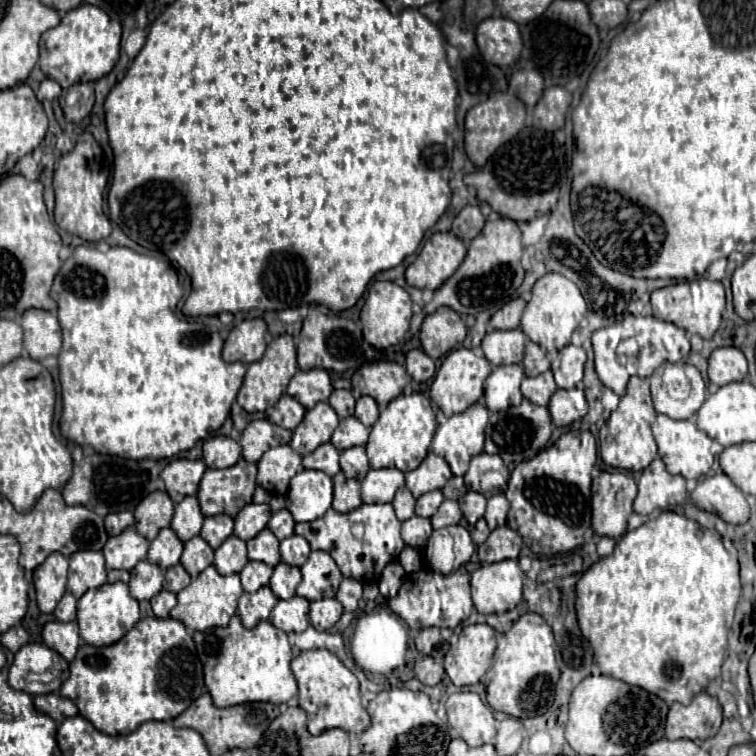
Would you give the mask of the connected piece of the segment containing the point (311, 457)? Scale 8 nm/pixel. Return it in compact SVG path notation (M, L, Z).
M323 443L313 453L303 457L305 469L319 469L333 477L339 471L339 451L331 443Z

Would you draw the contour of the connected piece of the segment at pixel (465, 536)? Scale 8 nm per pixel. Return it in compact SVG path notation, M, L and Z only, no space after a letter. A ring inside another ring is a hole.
M463 525L445 527L445 533L449 533L455 539L455 569L459 569L463 563L471 559L475 551L475 543L471 541L471 535Z

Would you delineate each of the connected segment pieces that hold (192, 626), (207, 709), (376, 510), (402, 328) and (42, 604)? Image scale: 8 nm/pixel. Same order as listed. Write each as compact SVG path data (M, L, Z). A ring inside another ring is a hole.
M207 567L205 571L195 577L185 591L177 593L179 603L173 607L171 617L185 623L189 631L205 631L209 627L225 627L229 619L237 611L237 599L243 595L243 587L239 575L219 575L215 567Z
M203 693L199 699L195 699L177 719L173 719L175 727L189 727L201 733L207 749L211 755L223 755L229 749L249 749L255 747L255 743L261 739L269 723L279 715L279 707L273 703L243 703L219 709L213 705L211 695Z
M391 503L385 505L361 505L353 509L351 513L337 513L329 509L321 519L309 521L309 523L297 523L295 533L305 537L311 545L311 549L327 551L335 563L339 565L343 577L353 577L361 583L375 583L383 571L383 567L399 557L405 543L399 535L401 521L395 517L395 509ZM361 523L365 527L365 533L361 539L355 539L351 533L351 525Z
M375 281L369 289L367 301L361 309L361 325L363 325L363 339L373 345L375 349L383 351L389 349L397 343L403 341L405 333L409 331L409 321L411 321L411 297L409 293L395 285L393 281Z
M53 553L33 571L37 603L43 613L53 613L67 587L69 561L61 553Z

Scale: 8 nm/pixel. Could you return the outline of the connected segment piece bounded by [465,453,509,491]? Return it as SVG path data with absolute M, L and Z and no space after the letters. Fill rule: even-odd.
M487 453L475 455L471 459L471 465L469 465L467 473L465 473L465 485L467 485L467 489L469 491L479 491L479 481L481 481L483 473L491 471L491 469L501 471L505 477L509 475L509 471L507 471L507 467L505 467L505 463L503 463L503 459L499 455L487 455Z

